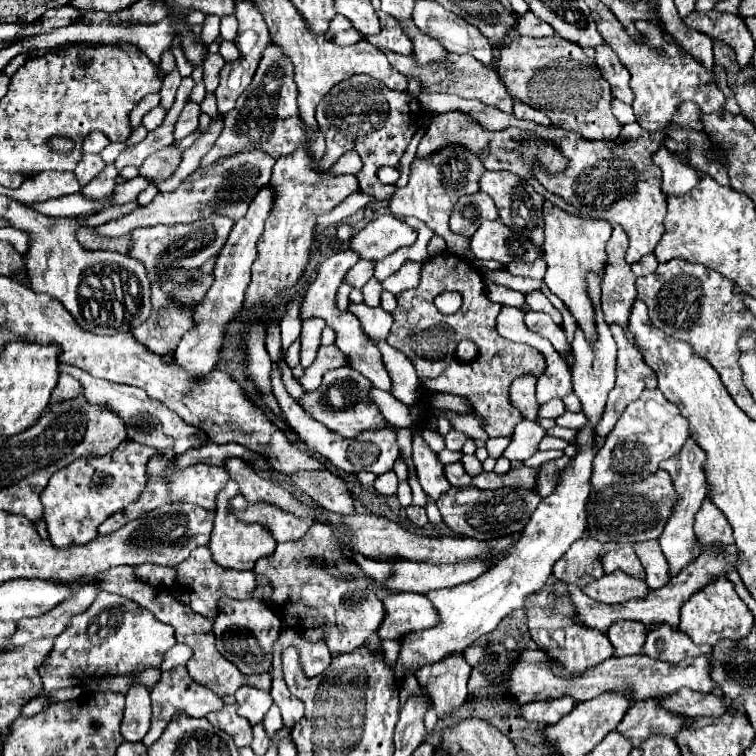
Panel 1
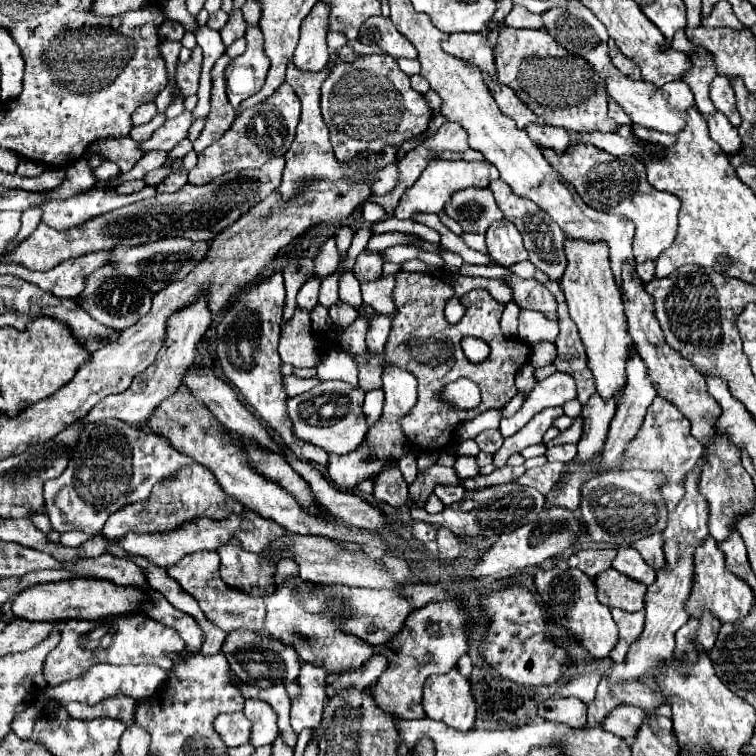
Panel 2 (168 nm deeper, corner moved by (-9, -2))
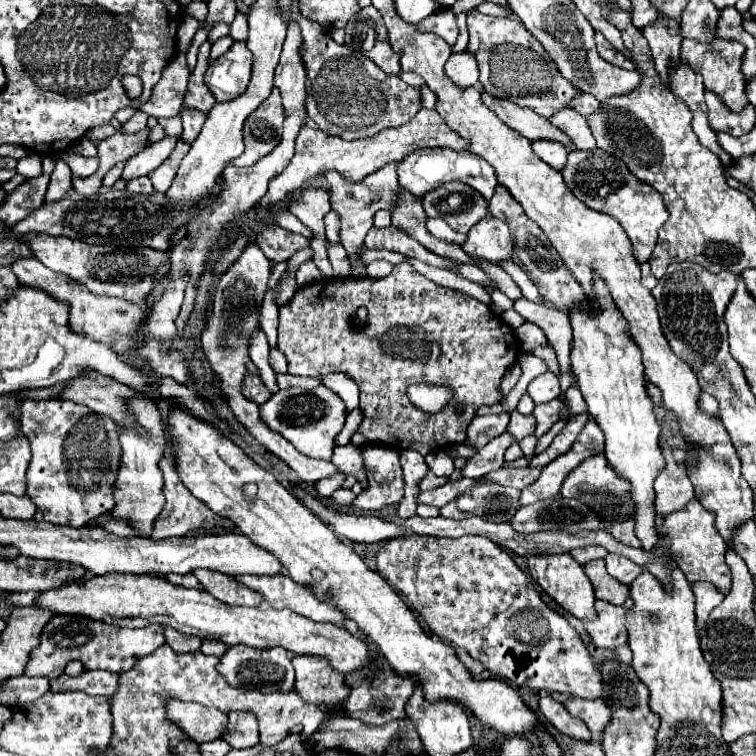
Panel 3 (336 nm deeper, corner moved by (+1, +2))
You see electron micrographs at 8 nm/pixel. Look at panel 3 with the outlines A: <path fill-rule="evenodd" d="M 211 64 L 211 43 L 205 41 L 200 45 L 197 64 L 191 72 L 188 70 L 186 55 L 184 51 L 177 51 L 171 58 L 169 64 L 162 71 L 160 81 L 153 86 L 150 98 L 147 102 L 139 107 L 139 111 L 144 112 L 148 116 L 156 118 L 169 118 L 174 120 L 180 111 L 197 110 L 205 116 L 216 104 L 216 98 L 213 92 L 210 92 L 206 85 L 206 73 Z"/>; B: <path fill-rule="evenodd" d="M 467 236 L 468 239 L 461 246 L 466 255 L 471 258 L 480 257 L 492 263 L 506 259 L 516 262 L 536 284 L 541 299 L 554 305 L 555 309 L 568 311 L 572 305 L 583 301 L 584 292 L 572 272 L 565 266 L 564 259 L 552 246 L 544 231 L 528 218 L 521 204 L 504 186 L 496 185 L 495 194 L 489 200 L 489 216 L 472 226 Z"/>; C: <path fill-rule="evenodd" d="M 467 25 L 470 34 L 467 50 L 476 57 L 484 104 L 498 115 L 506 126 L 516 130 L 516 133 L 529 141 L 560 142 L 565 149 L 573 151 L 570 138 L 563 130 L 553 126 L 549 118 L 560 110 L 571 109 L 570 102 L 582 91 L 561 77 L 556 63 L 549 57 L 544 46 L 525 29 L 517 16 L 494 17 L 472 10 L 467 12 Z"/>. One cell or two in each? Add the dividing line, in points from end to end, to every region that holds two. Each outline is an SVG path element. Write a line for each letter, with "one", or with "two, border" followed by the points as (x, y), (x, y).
A: two, border (191, 74), (188, 77), (186, 94), (180, 107), (181, 110)
B: two, border (489, 215), (500, 218), (507, 225), (513, 242), (511, 258)
C: two, border (481, 89), (496, 97), (510, 99), (519, 105), (529, 107), (548, 118)

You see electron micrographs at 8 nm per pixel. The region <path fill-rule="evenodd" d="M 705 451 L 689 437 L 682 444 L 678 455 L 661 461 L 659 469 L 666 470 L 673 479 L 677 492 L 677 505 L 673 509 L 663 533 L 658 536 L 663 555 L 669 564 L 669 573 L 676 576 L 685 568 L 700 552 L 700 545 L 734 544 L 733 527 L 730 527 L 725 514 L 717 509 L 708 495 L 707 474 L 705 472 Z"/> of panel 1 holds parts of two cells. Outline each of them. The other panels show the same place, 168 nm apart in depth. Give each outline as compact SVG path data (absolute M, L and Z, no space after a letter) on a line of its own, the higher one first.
M689 437L685 444L682 444L678 455L661 461L659 469L666 470L673 479L673 484L677 492L677 505L673 509L663 533L658 536L663 555L669 564L669 573L672 577L676 576L681 569L685 568L700 552L700 543L694 534L694 521L696 512L701 508L702 502L708 495L707 474L705 472L705 451Z
M706 495L701 508L696 512L694 534L700 545L734 544L733 527L730 527L725 514Z

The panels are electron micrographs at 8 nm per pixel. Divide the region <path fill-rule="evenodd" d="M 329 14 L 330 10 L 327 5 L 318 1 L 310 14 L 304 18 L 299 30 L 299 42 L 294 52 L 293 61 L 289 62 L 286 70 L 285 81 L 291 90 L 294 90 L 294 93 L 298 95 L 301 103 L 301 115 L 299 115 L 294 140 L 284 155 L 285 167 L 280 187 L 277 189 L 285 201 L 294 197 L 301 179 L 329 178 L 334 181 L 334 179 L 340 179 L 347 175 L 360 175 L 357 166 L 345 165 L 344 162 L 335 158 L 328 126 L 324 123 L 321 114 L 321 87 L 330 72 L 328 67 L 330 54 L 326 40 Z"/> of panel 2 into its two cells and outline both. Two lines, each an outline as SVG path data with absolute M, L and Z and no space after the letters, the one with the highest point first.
M318 1L304 18L299 30L299 42L294 52L295 69L318 73L330 65L327 46L327 18L330 10Z
M293 61L289 62L287 66L285 81L291 87L291 90L294 90L294 93L298 95L301 103L301 115L299 115L294 140L290 145L290 149L284 155L285 167L282 172L280 187L277 189L281 194L281 198L285 201L294 197L301 179L329 178L334 181L334 179L340 179L347 175L360 175L357 166L345 165L344 162L335 158L328 126L322 119L320 107L321 87L329 72L329 67L319 70L318 73L295 69Z

